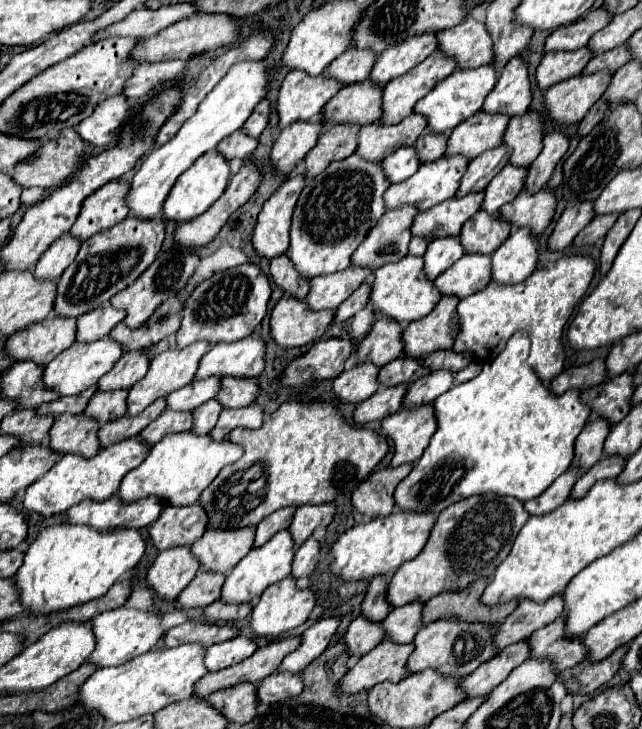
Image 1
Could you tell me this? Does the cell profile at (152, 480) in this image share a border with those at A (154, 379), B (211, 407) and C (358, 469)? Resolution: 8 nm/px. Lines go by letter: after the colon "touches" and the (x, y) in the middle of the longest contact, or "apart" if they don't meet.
A: apart
B: touches (199, 433)
C: touches (225, 465)

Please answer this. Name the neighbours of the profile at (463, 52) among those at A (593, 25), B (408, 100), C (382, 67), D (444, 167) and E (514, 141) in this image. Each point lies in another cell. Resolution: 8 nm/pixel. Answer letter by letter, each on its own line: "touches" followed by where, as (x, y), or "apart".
A: apart
B: touches (449, 55)
C: touches (437, 40)
D: apart
E: apart

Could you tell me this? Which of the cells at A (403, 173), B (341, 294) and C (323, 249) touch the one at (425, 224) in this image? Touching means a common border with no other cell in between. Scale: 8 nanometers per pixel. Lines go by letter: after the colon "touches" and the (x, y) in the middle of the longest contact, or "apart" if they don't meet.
A: apart
B: apart
C: apart

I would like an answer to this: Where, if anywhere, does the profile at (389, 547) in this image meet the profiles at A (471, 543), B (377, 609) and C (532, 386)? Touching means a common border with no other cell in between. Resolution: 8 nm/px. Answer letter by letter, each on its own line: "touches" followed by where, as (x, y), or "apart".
A: touches (420, 550)
B: touches (380, 574)
C: touches (417, 511)

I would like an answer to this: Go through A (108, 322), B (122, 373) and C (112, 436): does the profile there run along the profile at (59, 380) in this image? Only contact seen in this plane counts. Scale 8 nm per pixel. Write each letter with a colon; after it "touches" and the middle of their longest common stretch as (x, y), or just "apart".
A: touches (94, 340)
B: touches (111, 369)
C: apart

